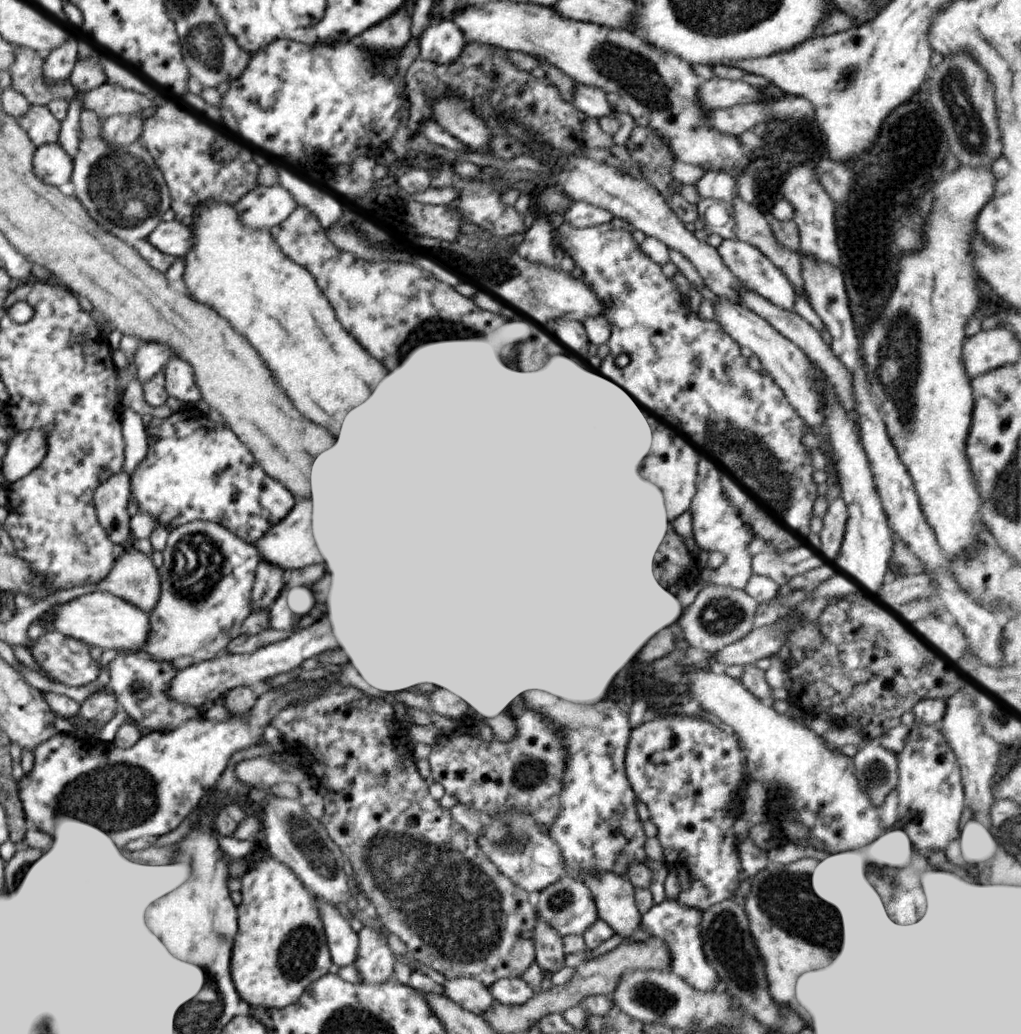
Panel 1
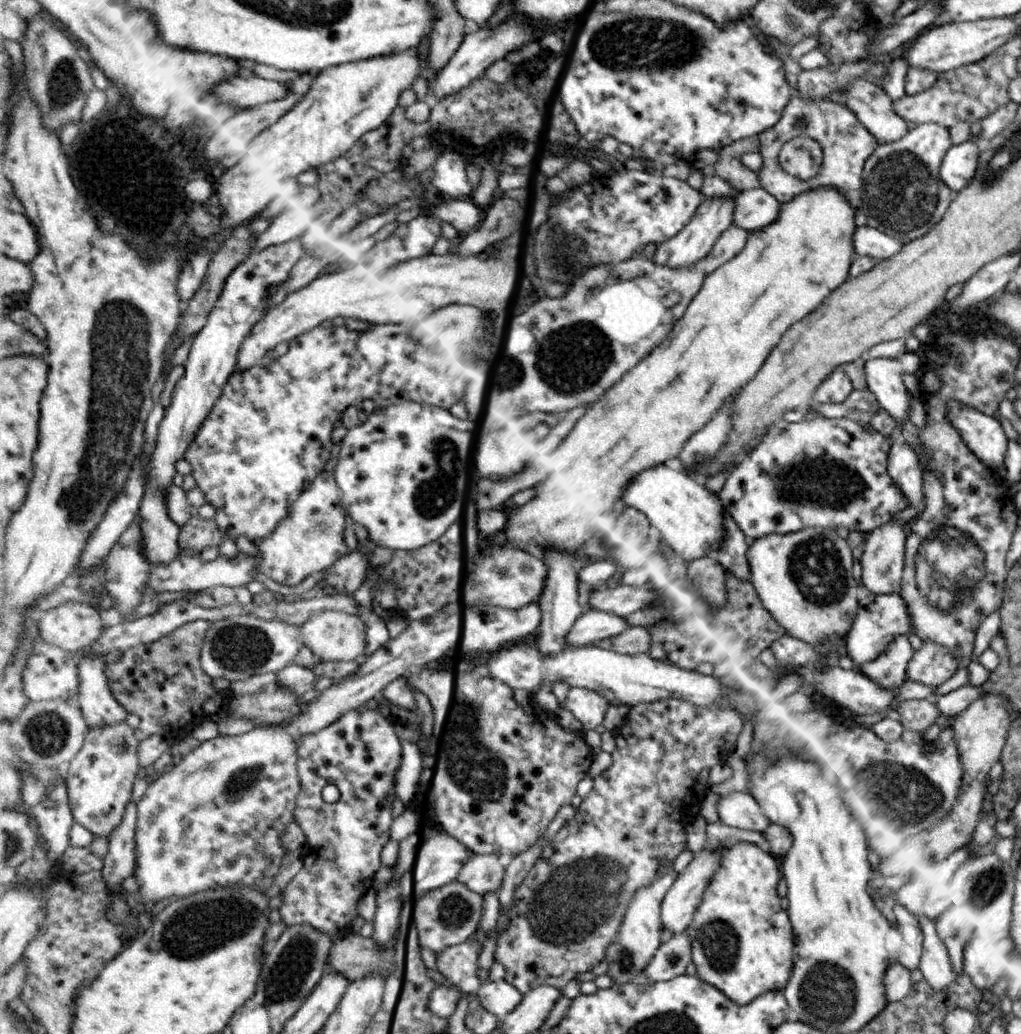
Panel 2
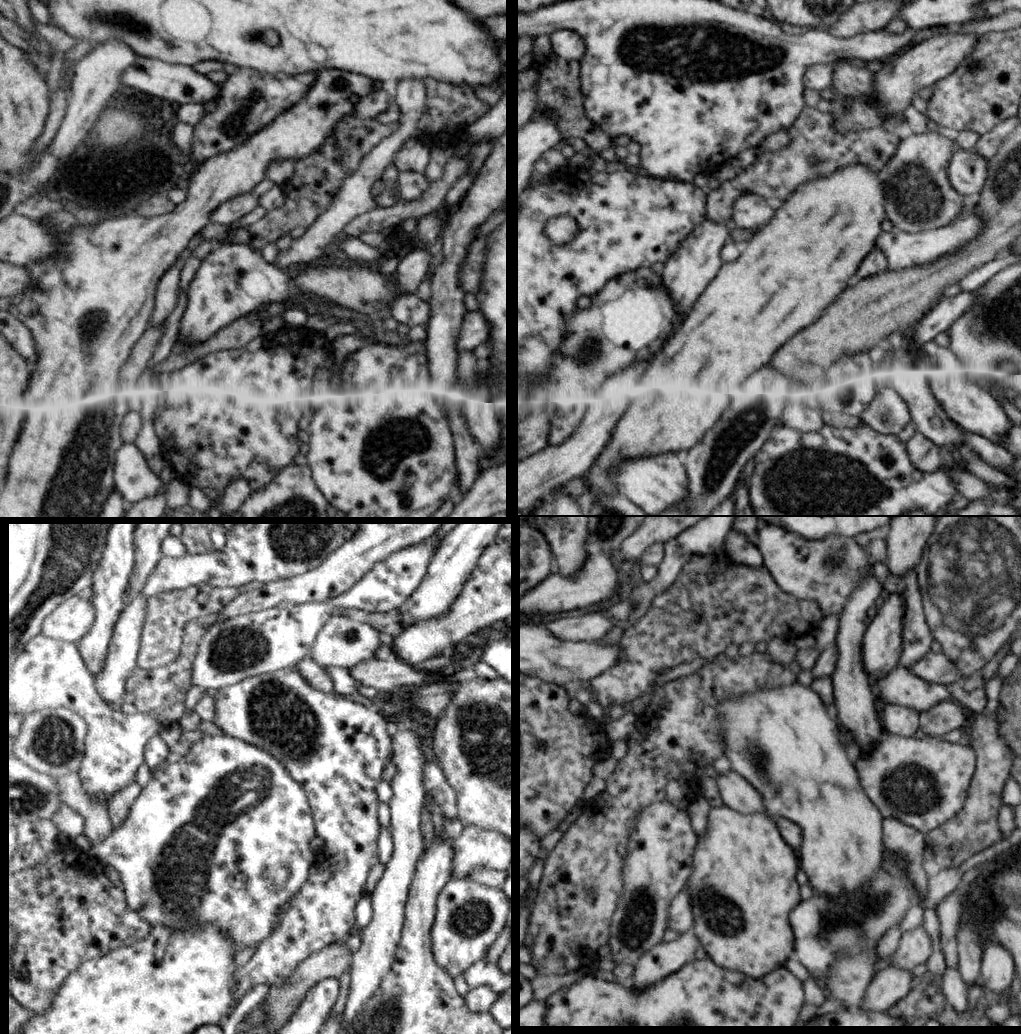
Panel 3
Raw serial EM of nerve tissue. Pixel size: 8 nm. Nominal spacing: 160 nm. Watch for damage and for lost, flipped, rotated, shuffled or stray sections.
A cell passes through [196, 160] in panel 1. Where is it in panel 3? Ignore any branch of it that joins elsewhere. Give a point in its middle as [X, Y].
[813, 139]

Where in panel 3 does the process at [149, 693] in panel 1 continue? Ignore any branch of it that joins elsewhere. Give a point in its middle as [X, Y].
[917, 639]

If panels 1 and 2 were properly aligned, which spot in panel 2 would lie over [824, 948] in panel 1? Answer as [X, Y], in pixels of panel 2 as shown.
[210, 959]

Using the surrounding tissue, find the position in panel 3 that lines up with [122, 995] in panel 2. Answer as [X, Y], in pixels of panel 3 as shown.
[127, 996]

